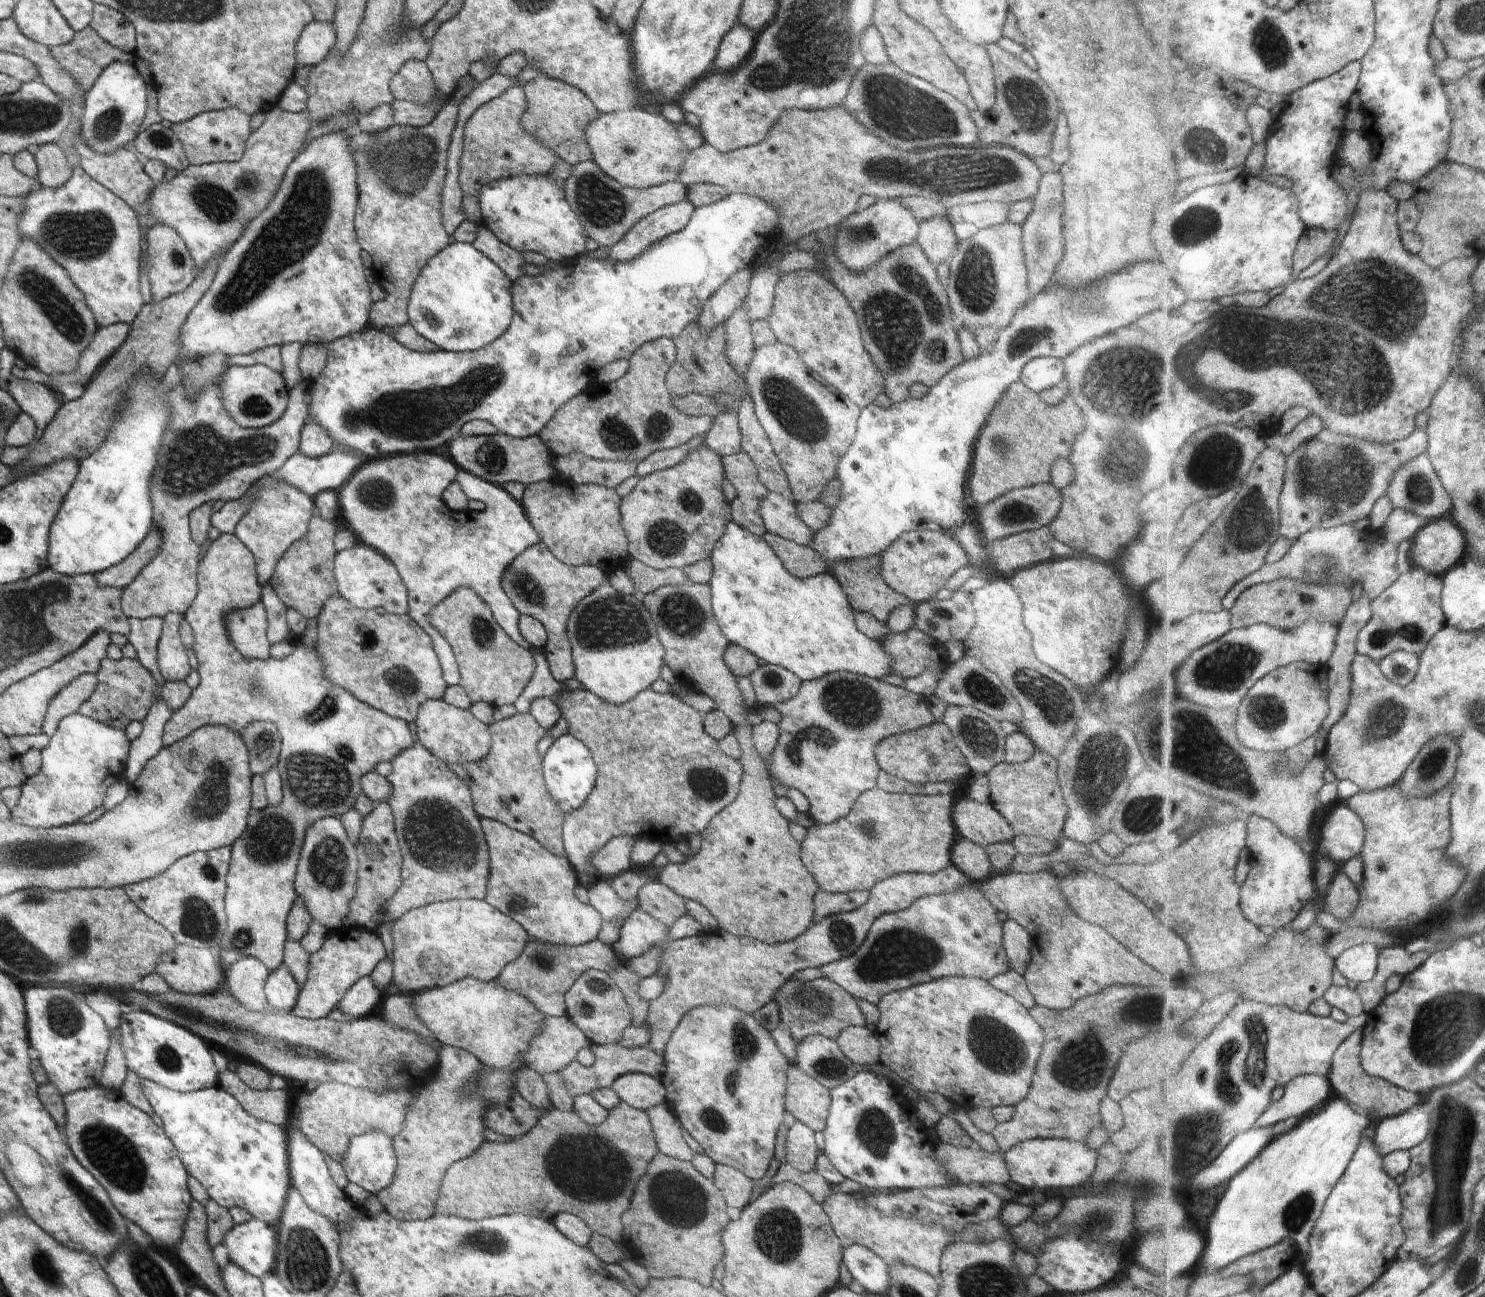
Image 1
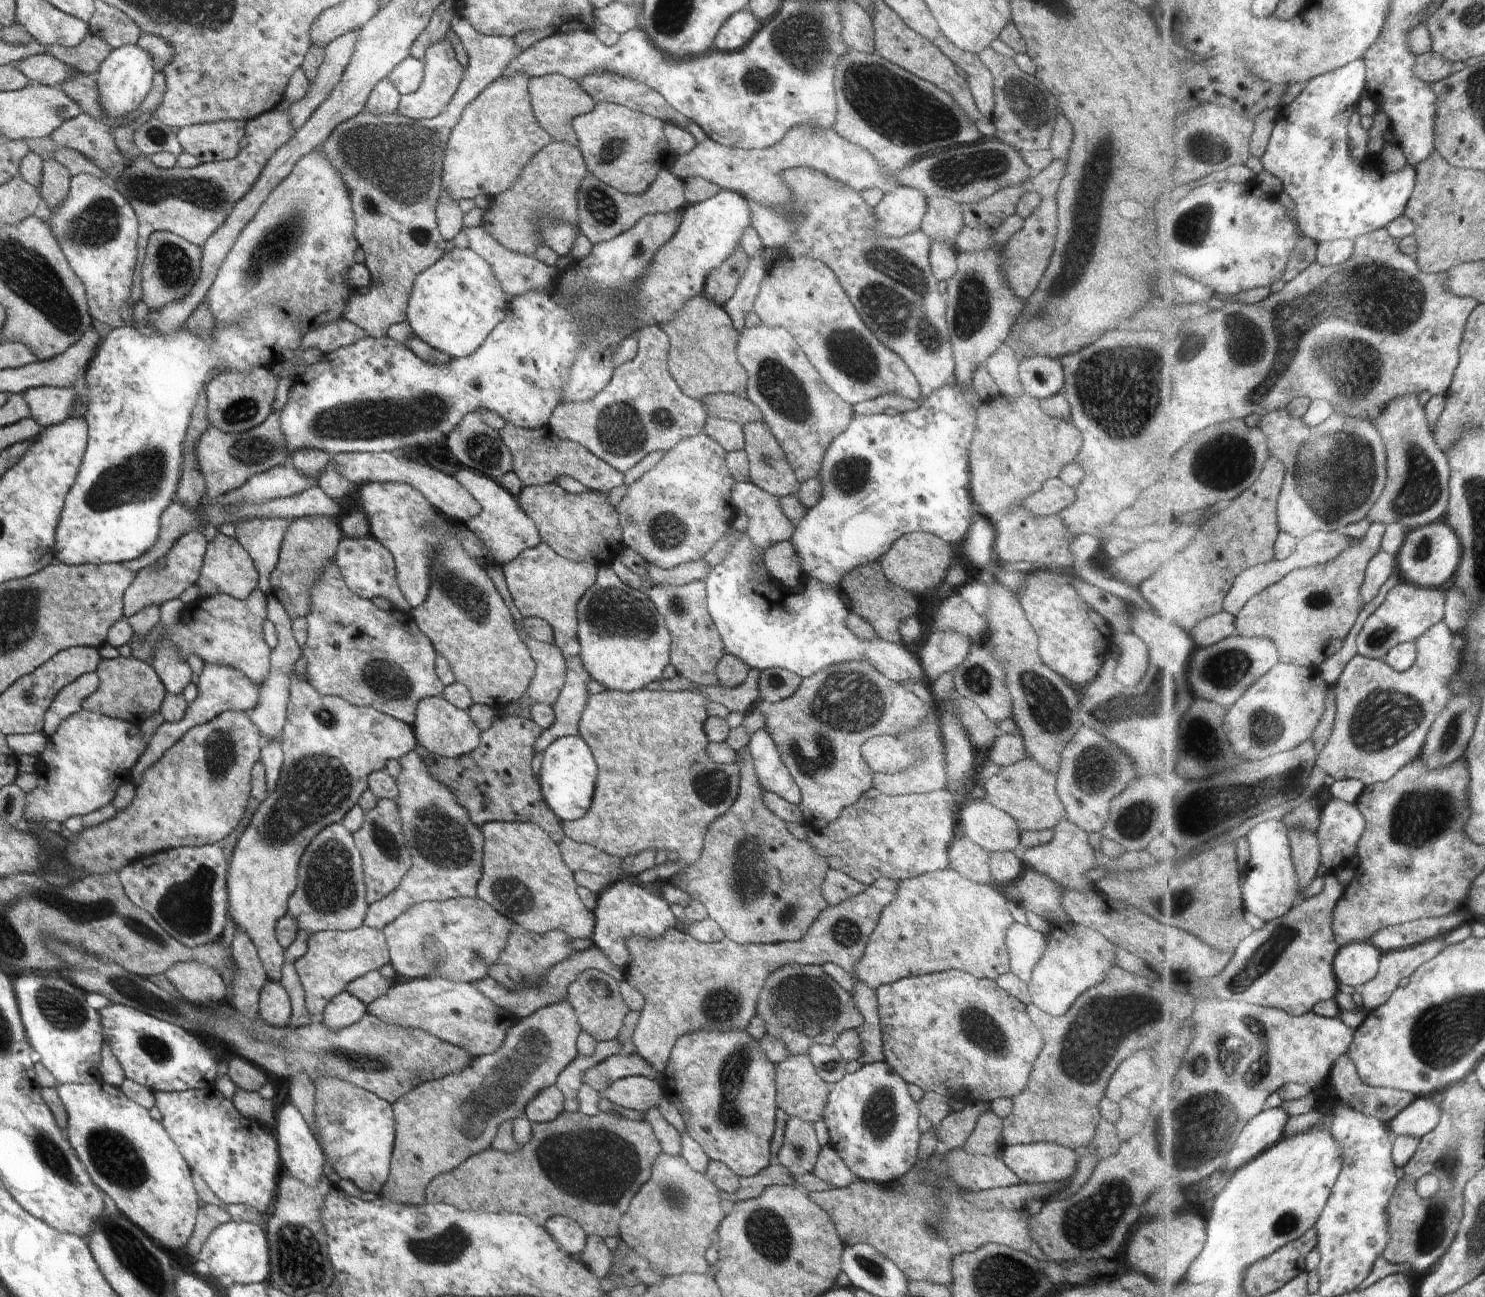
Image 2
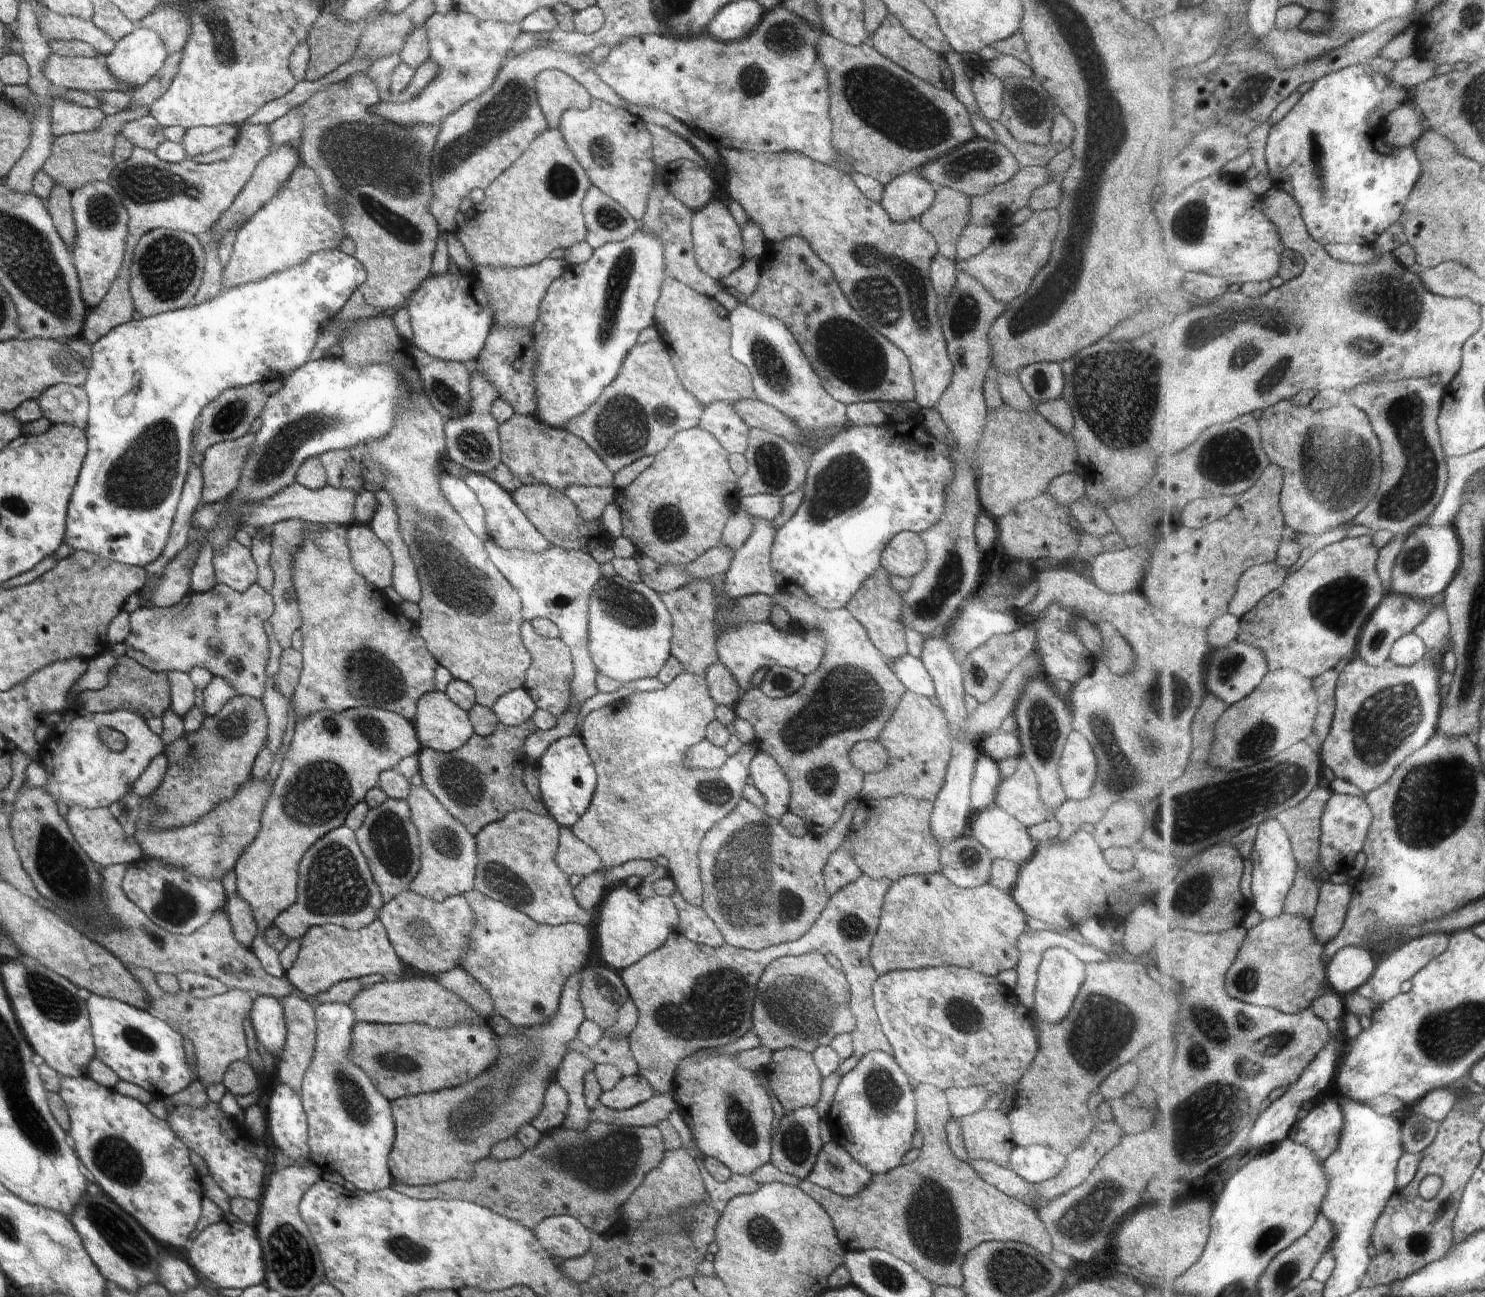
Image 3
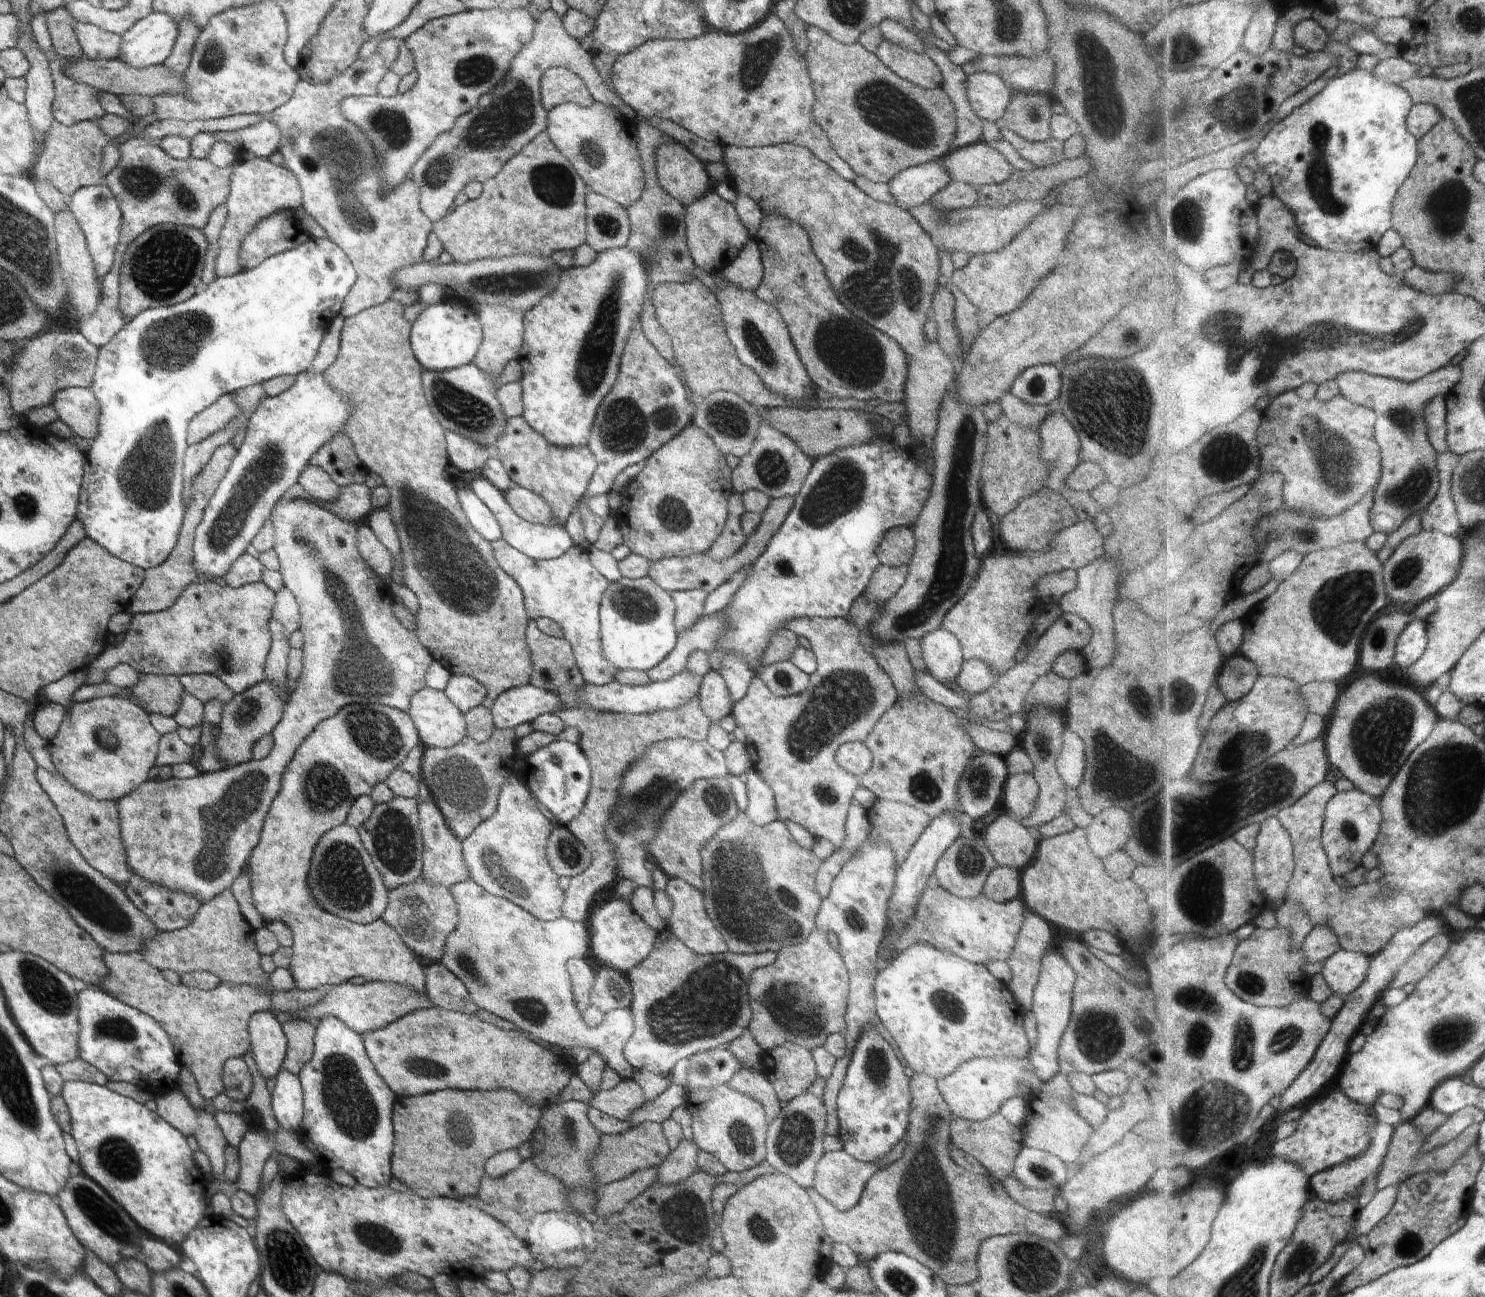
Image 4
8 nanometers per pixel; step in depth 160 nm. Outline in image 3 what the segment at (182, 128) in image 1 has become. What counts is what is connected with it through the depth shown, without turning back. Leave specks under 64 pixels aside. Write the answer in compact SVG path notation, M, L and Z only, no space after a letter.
M232 125L193 127L187 130L182 144L187 156L196 159L198 155L209 154L220 146L234 147L237 134L237 129Z

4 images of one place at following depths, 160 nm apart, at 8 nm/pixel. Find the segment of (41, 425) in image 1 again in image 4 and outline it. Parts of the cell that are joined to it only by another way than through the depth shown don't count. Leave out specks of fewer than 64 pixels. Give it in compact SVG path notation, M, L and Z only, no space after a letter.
M70 387L52 396L58 419L81 438L96 440L100 404L90 388Z

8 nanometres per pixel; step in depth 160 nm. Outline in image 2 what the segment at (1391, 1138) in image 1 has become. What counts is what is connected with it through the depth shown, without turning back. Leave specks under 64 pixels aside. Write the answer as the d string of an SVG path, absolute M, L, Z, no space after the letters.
M1418 1097L1390 1124L1392 1139L1396 1140L1403 1135L1424 1139L1440 1126L1442 1116L1444 1110L1440 1104L1436 1104L1434 1098Z

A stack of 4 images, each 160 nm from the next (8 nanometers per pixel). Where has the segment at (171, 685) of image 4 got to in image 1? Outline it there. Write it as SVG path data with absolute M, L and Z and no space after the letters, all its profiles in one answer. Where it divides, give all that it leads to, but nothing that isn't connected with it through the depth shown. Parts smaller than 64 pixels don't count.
M106 657L95 674L98 679L94 694L83 702L76 713L91 718L104 726L124 731L132 721L141 723L147 717L149 708L158 699L155 694L157 682L137 659L122 658L115 661Z

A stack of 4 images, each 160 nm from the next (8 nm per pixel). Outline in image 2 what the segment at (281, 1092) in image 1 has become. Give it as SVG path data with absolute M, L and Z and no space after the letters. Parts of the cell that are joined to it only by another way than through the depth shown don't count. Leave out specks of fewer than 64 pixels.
M236 1088L231 1102L240 1115L255 1120L265 1128L276 1123L274 1104L271 1100L264 1100L258 1091L244 1092Z

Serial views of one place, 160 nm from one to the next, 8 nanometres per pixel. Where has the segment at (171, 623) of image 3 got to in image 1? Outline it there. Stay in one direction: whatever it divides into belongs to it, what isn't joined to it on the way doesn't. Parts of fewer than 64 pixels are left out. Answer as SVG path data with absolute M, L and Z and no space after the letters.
M261 601L248 609L232 611L225 617L225 625L233 646L241 655L260 660L271 656L267 612Z

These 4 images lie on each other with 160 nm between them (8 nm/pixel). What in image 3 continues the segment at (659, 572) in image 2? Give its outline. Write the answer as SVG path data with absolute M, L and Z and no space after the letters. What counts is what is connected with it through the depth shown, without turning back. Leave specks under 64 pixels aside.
M724 542L718 546L707 550L696 560L686 564L686 574L692 578L702 580L712 580L717 575L723 575L730 568L734 558L735 549Z

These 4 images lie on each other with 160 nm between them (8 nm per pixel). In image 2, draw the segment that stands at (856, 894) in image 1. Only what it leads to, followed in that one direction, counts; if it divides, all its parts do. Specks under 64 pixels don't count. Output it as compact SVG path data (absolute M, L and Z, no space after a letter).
M829 869L824 883L822 884L822 895L824 900L828 902L828 907L837 906L840 902L861 894L866 886L854 878L850 878L848 874L844 874L842 870Z

